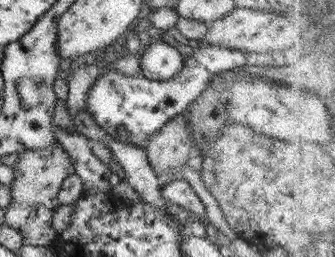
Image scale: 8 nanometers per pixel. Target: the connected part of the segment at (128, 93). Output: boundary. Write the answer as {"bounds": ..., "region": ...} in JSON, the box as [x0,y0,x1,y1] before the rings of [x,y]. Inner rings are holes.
{"bounds":[85,44,246,147],"region":[[[197,44],[194,52],[186,58],[184,67],[171,80],[154,81],[140,75],[131,77],[116,70],[104,70],[90,86],[85,97],[85,108],[96,125],[116,141],[144,147],[152,133],[156,133],[169,119],[185,111],[186,106],[203,92],[214,75],[244,65],[245,57],[246,53],[239,49]],[[116,127],[122,127],[119,134]]]}

